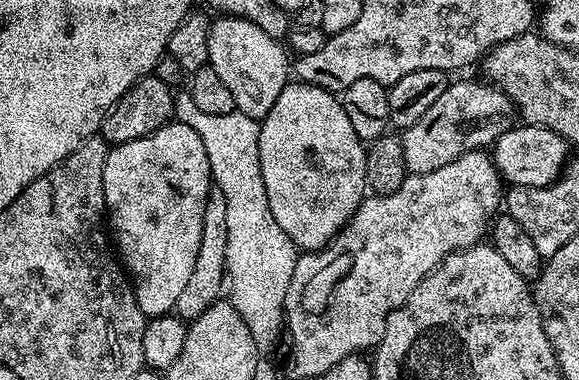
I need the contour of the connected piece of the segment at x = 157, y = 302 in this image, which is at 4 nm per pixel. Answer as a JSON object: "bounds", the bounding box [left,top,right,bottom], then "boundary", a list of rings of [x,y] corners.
{"bounds":[103,122,210,318],"boundary":[[[170,122],[143,138],[135,138],[135,142],[110,147],[103,166],[107,224],[115,237],[115,252],[132,283],[139,310],[147,318],[170,315],[177,307],[179,293],[183,291],[191,270],[195,270],[199,238],[203,234],[203,210],[209,200],[210,187],[207,150],[203,138],[199,138],[191,126]]]}

